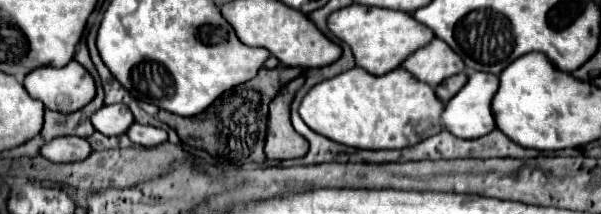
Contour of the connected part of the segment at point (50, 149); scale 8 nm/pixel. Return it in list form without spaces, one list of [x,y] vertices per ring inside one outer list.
[[[56,137],[54,141],[46,143],[40,151],[40,155],[44,155],[54,163],[84,161],[90,153],[92,153],[92,147],[82,137]]]

